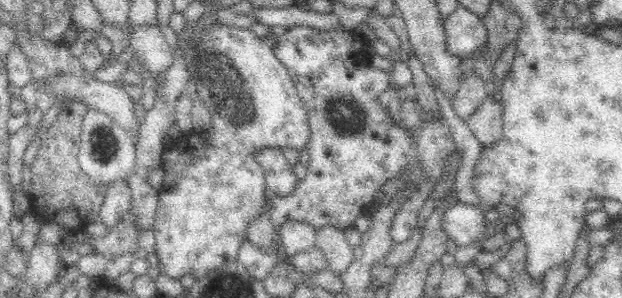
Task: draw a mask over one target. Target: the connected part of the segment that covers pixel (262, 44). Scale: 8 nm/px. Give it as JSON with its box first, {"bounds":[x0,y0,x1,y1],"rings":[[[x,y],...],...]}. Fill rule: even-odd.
{"bounds":[150,16,308,282],"rings":[[[216,16],[211,17],[212,23],[208,28],[205,28],[198,36],[197,41],[184,49],[184,61],[191,77],[191,83],[196,89],[202,104],[211,114],[212,122],[208,129],[196,132],[193,137],[196,143],[191,145],[190,135],[186,135],[184,141],[180,141],[180,147],[184,147],[186,158],[181,158],[178,161],[178,150],[176,151],[176,138],[172,139],[172,143],[168,143],[164,148],[164,153],[161,157],[161,165],[163,171],[162,183],[157,189],[153,197],[156,199],[156,209],[154,213],[154,223],[150,229],[153,231],[154,239],[156,240],[155,256],[158,259],[158,268],[162,274],[180,280],[184,275],[192,275],[194,282],[201,280],[204,276],[216,271],[216,268],[223,266],[226,262],[237,260],[237,257],[242,250],[244,244],[248,243],[248,232],[251,223],[260,215],[264,214],[267,197],[265,196],[266,180],[264,173],[259,163],[257,155],[266,148],[283,148],[294,147],[294,149],[306,148],[308,143],[308,119],[306,111],[302,106],[302,101],[298,96],[294,82],[288,75],[286,68],[282,62],[274,55],[271,49],[270,39],[257,37],[252,30],[241,29],[238,25],[229,26],[227,23],[218,23]]]}

